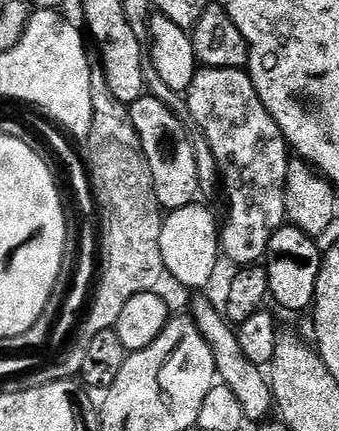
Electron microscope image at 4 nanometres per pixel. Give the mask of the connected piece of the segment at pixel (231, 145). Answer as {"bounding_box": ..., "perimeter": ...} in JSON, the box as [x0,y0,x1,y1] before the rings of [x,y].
{"bounding_box":[187,70,291,267],"perimeter":[[[198,70],[187,98],[189,118],[211,145],[221,173],[223,195],[225,191],[229,198],[229,223],[222,222],[219,227],[221,254],[237,267],[260,264],[266,258],[272,235],[286,222],[285,182],[291,148],[271,113],[267,113],[248,70]]]}

